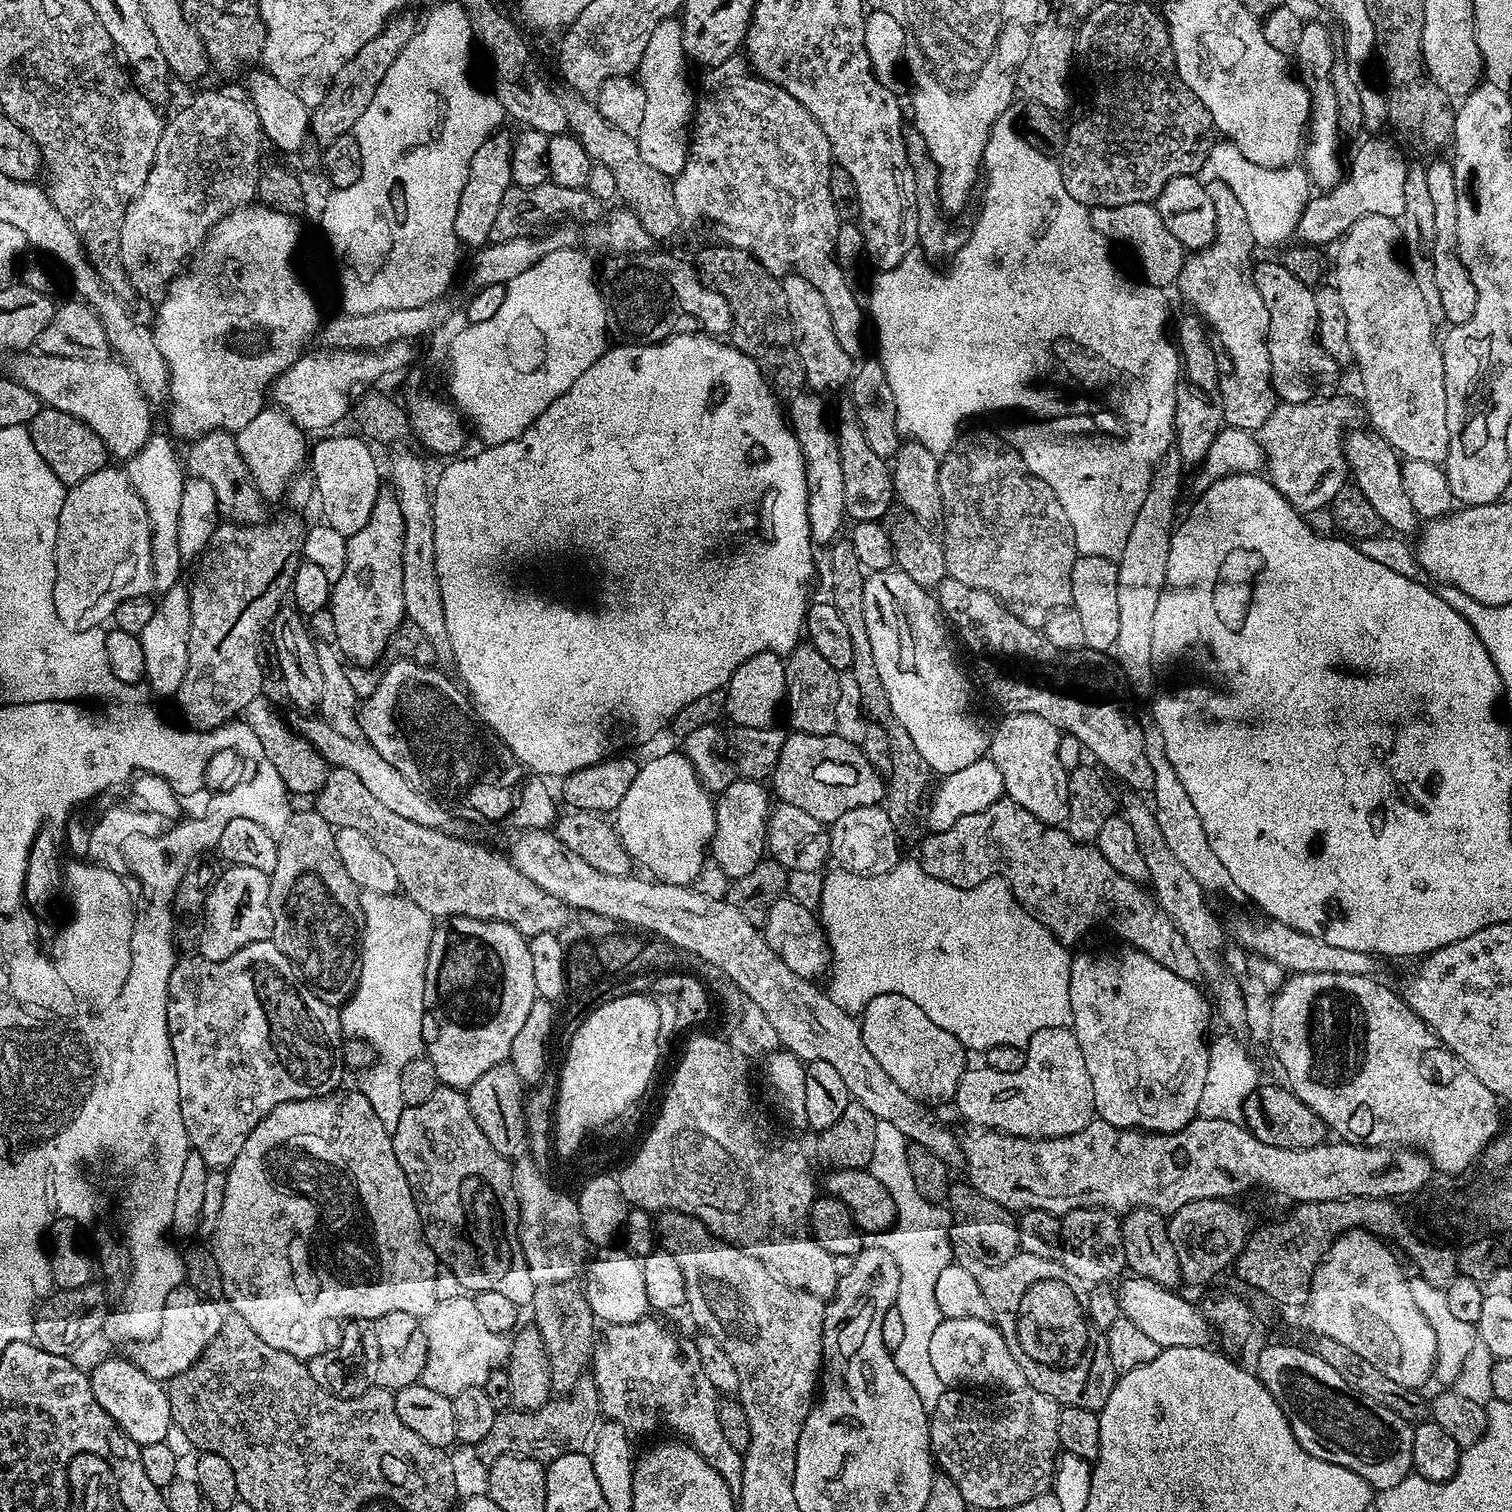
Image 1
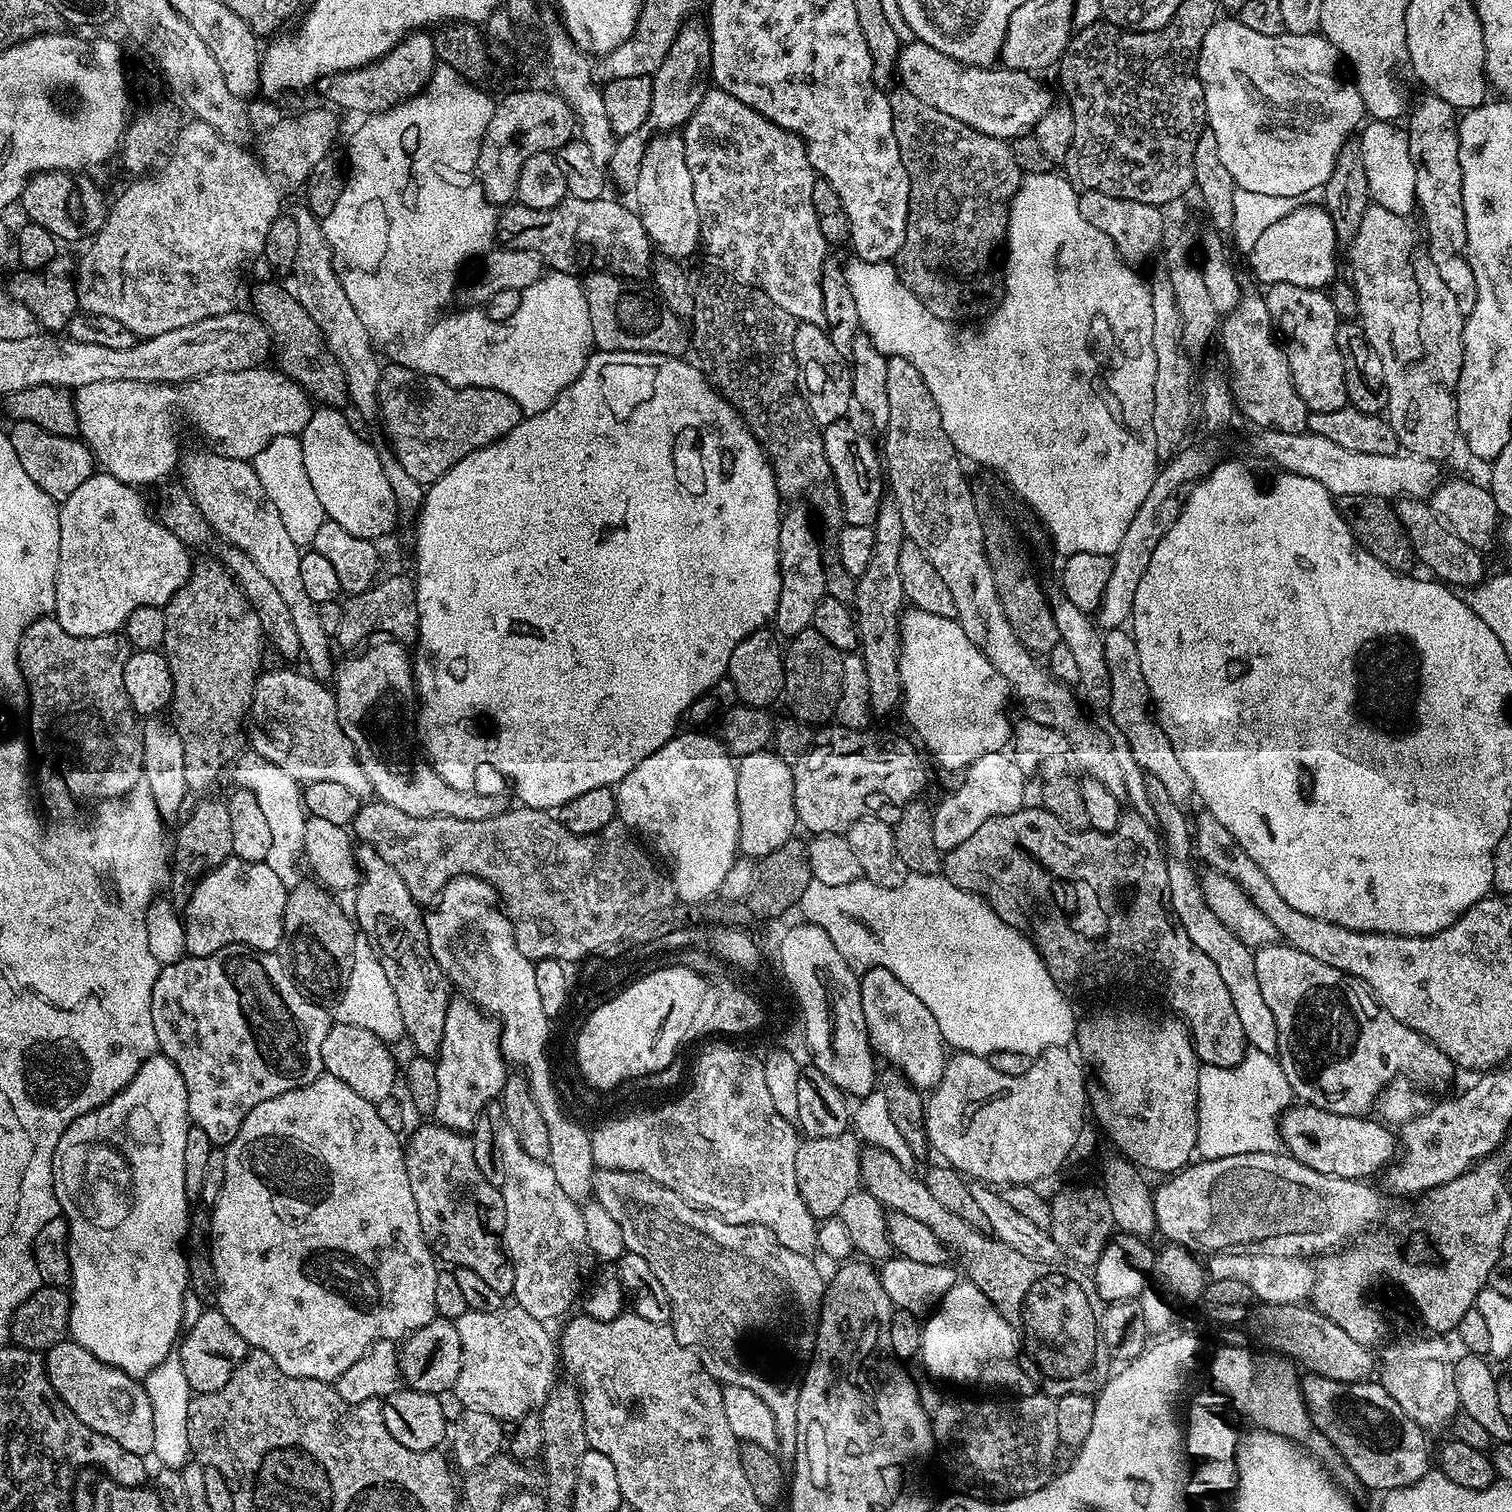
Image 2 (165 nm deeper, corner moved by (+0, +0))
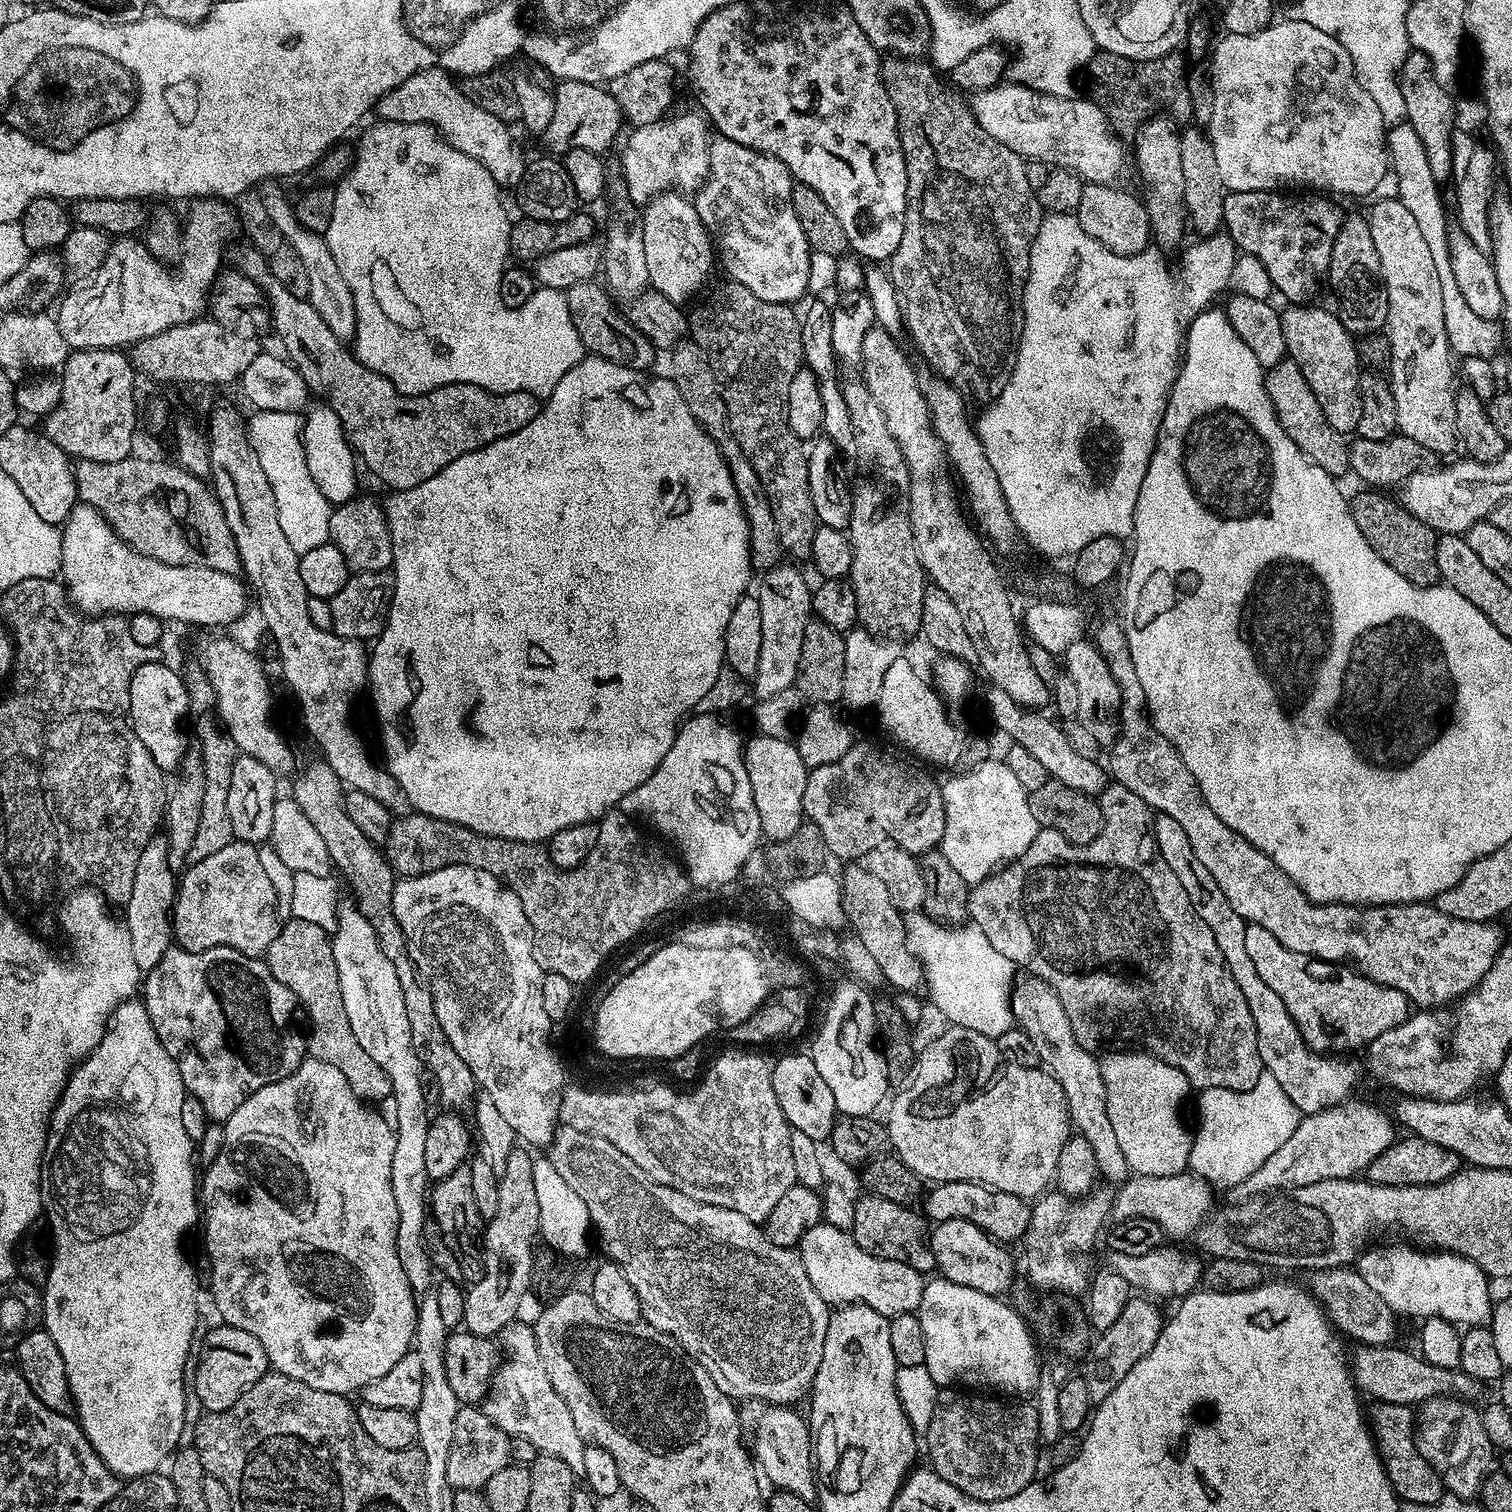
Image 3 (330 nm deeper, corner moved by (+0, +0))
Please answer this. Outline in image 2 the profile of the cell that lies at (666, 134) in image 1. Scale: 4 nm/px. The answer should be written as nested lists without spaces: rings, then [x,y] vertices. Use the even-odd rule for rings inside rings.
[[[657,134],[648,141],[642,168],[638,170],[635,196],[635,207],[642,226],[646,226],[646,234],[663,255],[683,258],[695,248],[701,247],[698,206],[694,202],[694,182],[690,182],[690,166],[686,166],[683,135]]]

